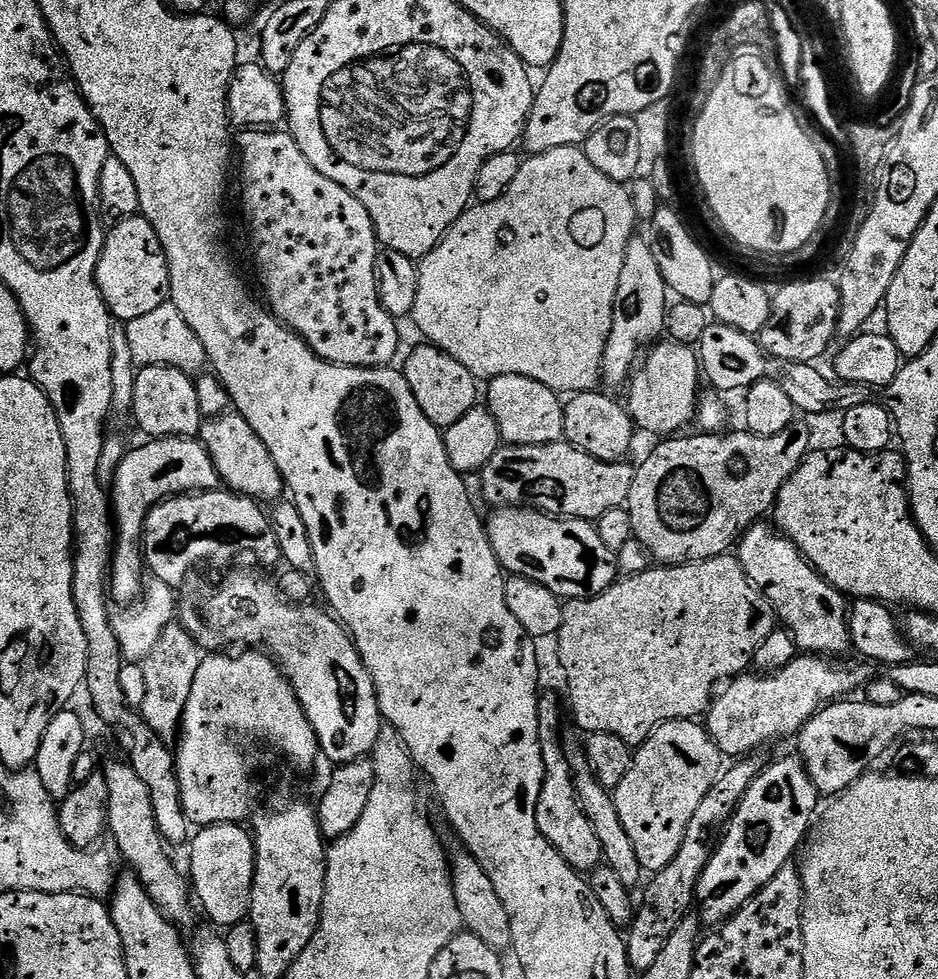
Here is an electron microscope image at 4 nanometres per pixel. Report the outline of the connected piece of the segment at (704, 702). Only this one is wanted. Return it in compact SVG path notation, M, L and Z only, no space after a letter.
M732 554L694 564L650 566L636 576L617 579L593 600L567 601L558 641L577 726L584 734L605 732L639 746L668 720L703 717L714 699L716 684L747 673L758 646L777 624L770 602L749 582Z

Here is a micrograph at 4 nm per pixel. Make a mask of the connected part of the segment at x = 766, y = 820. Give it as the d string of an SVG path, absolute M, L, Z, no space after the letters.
M799 758L780 760L777 764L769 763L765 767L757 780L750 786L750 790L746 790L742 802L737 806L735 814L726 825L726 831L723 833L723 835L725 834L724 841L720 845L718 843L715 845L706 870L702 870L702 878L696 887L696 904L698 905L698 915L705 925L719 926L725 920L729 920L747 900L754 898L754 894L758 894L758 890L762 890L762 886L766 886L766 882L770 882L770 878L774 878L774 874L778 874L778 870L789 867L791 860L788 859L796 851L798 851L797 853L801 851L802 845L817 819L816 799L818 799L818 793L814 782L804 769L803 760Z

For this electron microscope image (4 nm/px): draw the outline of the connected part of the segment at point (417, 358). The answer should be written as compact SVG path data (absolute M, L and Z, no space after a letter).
M421 343L421 348L416 348L408 356L408 361L402 365L402 371L406 382L410 382L410 390L414 390L414 398L418 398L418 406L422 406L422 414L430 418L437 428L443 430L454 426L462 414L466 414L471 408L477 407L476 384L477 377L462 366L450 354L446 354L435 344Z

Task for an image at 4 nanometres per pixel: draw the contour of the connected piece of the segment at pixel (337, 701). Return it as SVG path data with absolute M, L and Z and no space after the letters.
M259 571L229 572L232 573L217 588L202 593L197 600L188 600L185 604L183 601L179 605L178 620L193 636L197 646L208 654L219 653L221 649L256 650L262 646L263 651L279 664L284 671L284 677L296 691L304 713L316 730L323 759L333 760L331 763L339 766L371 757L379 740L380 728L386 721L380 714L374 678L362 662L348 629L331 611L323 607L320 609L312 604L291 604L270 581L259 576Z

